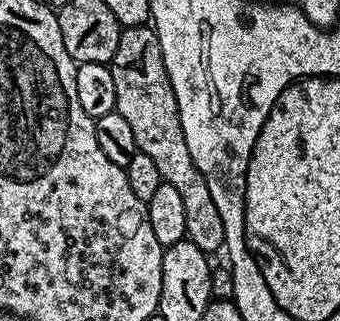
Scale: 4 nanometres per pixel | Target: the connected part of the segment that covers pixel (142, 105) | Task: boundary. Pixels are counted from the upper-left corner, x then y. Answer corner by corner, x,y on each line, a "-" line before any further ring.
151,25
121,30
118,49
110,64
116,94
115,111
122,113
122,117
126,117
126,122
130,124
136,150
146,153
146,157
158,165
161,180
174,185
174,190
181,195
186,212
186,238
198,245
205,255
212,257
216,250
224,247
222,213
218,213
218,205
214,205
214,197
210,197
210,185
206,185
206,177
202,177
198,165
194,165
190,149
186,149
178,101
166,73
166,61
162,61
159,36

